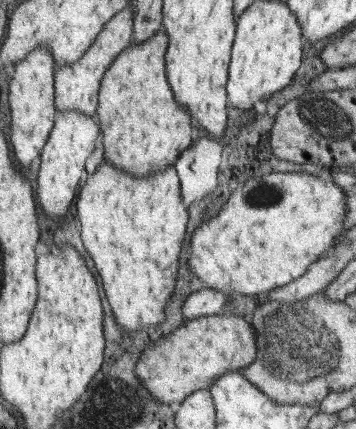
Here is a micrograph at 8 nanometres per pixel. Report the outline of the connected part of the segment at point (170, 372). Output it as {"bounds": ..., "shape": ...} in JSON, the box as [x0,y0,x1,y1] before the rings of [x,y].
{"bounds":[137,310,256,406],"shape":[[[229,310],[193,318],[143,351],[137,363],[137,377],[157,401],[176,406],[197,390],[209,390],[223,375],[242,370],[256,361],[255,335],[251,322]]]}

